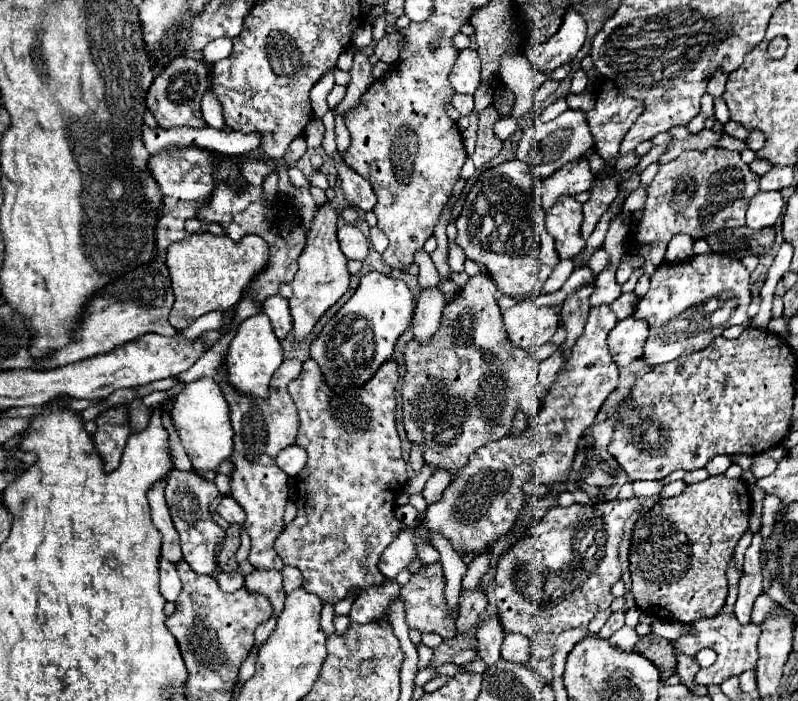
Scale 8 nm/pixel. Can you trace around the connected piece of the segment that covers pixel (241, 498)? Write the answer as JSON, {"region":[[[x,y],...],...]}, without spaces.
{"region":[[[285,360],[279,370],[275,372],[275,376],[271,378],[271,386],[269,392],[271,396],[267,400],[253,400],[251,396],[243,396],[239,392],[235,392],[229,384],[227,378],[223,376],[221,388],[223,394],[229,402],[231,408],[231,424],[235,430],[235,452],[231,456],[233,464],[235,464],[235,472],[231,474],[231,496],[243,506],[247,518],[243,522],[247,534],[251,536],[251,552],[249,552],[249,562],[253,564],[253,568],[257,570],[281,570],[283,568],[283,560],[279,560],[277,552],[273,550],[273,542],[275,538],[283,532],[285,524],[283,524],[283,514],[285,514],[285,504],[287,504],[287,474],[275,464],[275,456],[279,454],[279,450],[295,444],[295,436],[299,430],[299,416],[297,416],[297,408],[287,392],[287,384],[291,380],[295,380],[301,374],[301,362],[299,360]]]}

